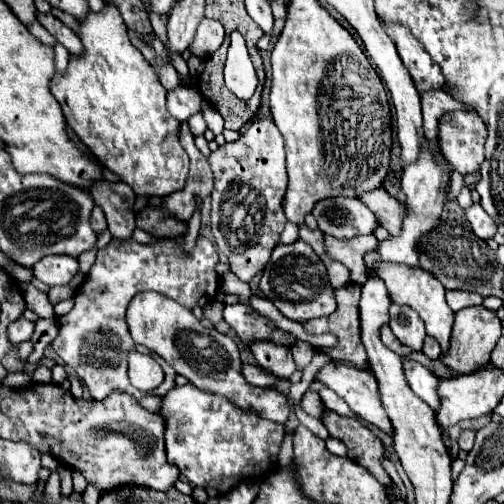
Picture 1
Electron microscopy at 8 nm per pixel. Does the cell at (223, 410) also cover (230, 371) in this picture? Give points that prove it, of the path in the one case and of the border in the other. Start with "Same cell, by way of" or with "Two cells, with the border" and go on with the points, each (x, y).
Two cells, with the border (189, 382), (205, 392), (227, 397), (227, 400), (232, 401), (233, 404), (239, 405), (241, 408), (249, 410), (249, 412), (259, 413), (262, 417)

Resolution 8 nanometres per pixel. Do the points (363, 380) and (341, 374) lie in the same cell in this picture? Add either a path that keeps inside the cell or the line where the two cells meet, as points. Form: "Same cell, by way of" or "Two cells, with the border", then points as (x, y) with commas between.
Same cell, by way of (352, 381)

